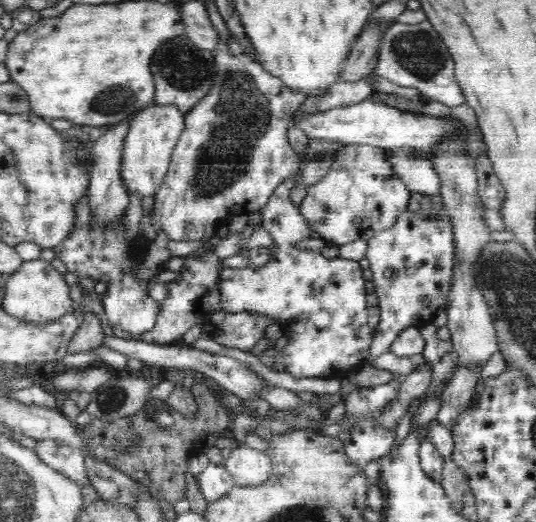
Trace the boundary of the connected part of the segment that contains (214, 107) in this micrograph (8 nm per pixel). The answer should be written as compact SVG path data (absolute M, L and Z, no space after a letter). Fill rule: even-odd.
M235 36L227 41L219 39L212 53L219 83L208 89L207 95L185 113L186 126L172 152L165 181L146 204L145 215L153 223L159 223L160 231L169 241L214 242L220 223L226 224L233 217L263 209L277 187L293 180L300 171L301 160L289 144L288 131L291 116L303 103L304 95L288 89L279 78L271 77L259 62L252 60L245 44Z

